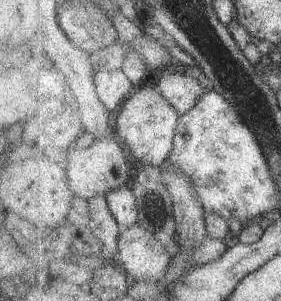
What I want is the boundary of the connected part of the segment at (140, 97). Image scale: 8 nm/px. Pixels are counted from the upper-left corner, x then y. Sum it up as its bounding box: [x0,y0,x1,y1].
[115,87,180,167]

